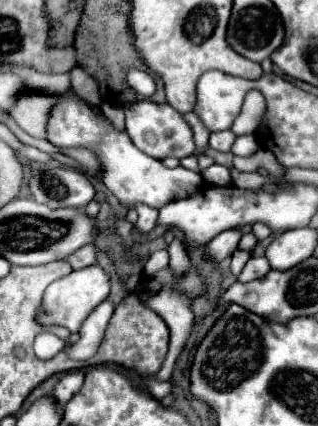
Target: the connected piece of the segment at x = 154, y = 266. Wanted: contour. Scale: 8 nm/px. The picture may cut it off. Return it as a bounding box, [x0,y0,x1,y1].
[143,251,169,277]

